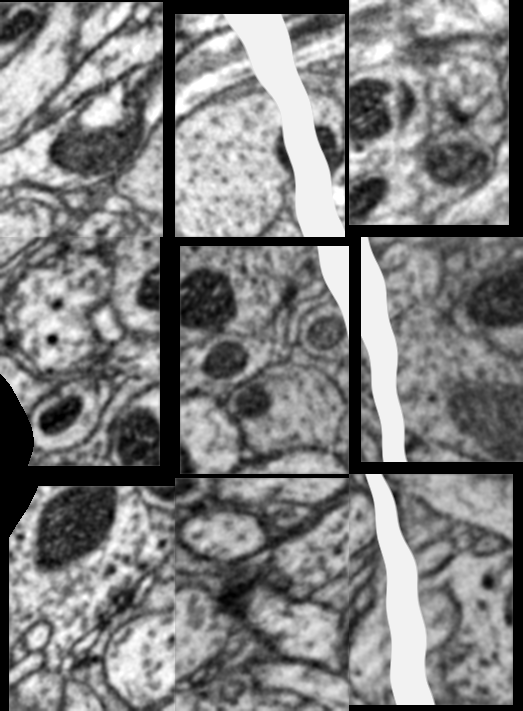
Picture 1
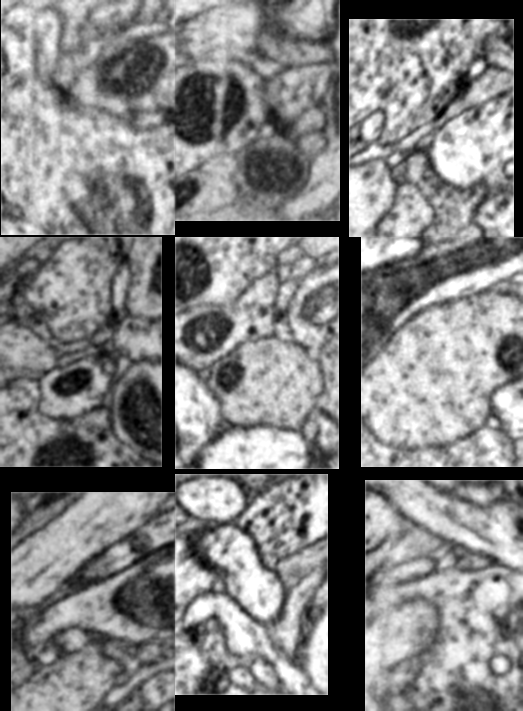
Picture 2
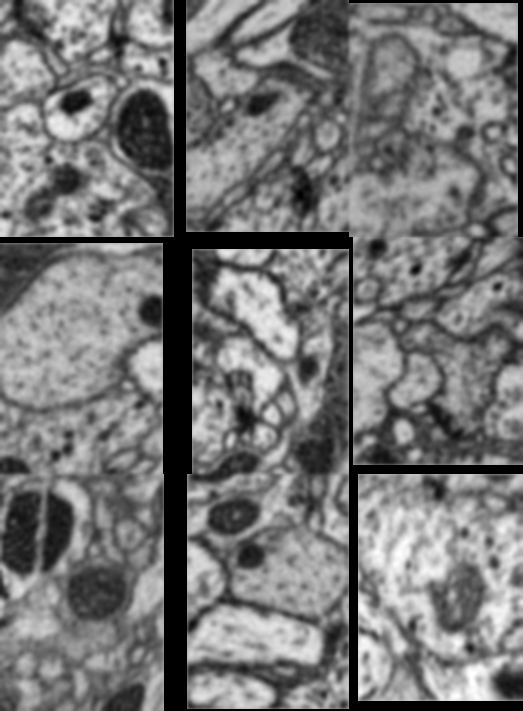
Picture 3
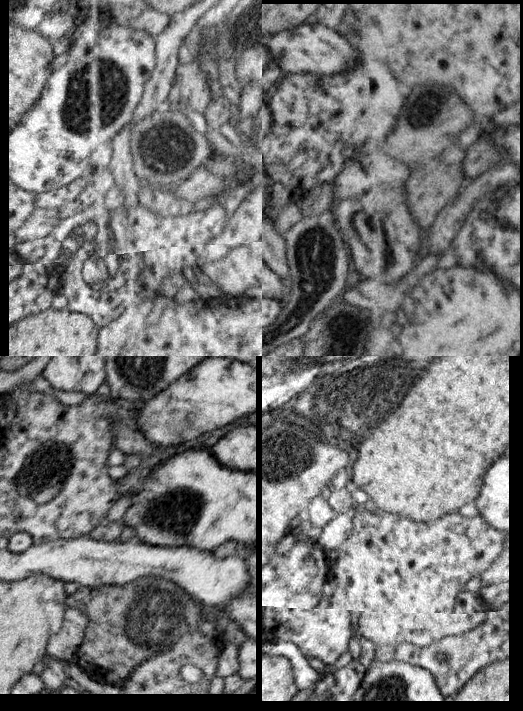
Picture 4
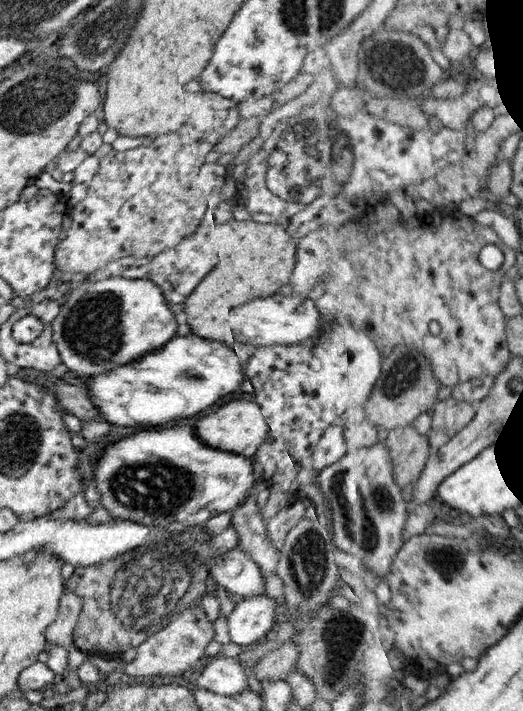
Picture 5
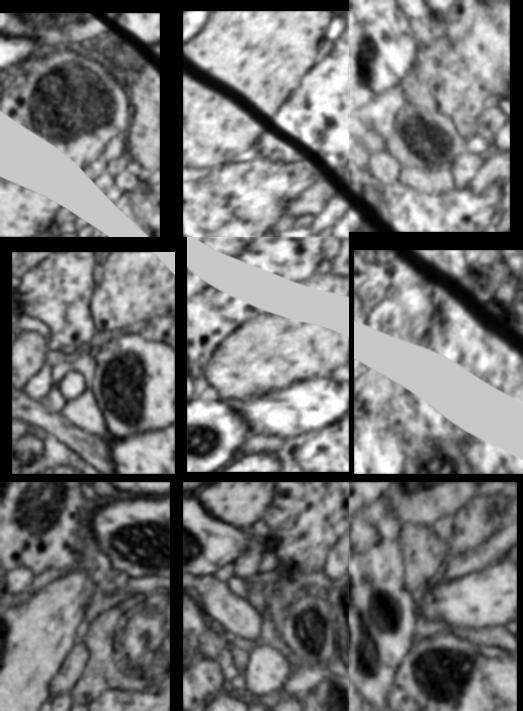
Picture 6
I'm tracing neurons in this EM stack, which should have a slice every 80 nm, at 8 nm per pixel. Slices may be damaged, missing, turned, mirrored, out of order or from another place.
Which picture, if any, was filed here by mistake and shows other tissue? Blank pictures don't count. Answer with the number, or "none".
none

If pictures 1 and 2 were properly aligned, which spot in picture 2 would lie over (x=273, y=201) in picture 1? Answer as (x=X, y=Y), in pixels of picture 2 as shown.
(x=482, y=409)

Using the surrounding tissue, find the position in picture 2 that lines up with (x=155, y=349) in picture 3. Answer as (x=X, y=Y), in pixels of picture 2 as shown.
(x=512, y=386)

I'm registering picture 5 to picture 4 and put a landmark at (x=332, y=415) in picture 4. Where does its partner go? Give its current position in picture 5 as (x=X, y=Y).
(x=79, y=61)

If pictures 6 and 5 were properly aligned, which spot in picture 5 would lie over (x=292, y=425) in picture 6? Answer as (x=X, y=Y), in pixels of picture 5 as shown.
(x=254, y=339)

